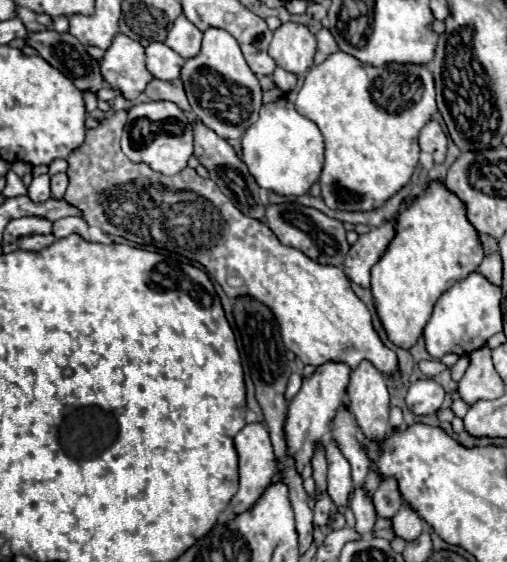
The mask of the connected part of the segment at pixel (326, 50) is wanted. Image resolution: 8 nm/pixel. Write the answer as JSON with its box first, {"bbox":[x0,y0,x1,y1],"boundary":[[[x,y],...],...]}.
{"bbox":[314,28,338,64],"boundary":[[[322,28],[316,32],[316,56],[314,56],[314,64],[324,62],[330,54],[334,54],[338,50],[338,44],[334,40],[334,36],[330,34],[328,28]]]}

